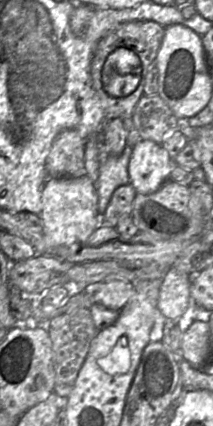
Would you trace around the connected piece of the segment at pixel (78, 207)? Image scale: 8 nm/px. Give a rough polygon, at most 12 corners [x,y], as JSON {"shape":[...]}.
{"shape":[[86,175],[48,179],[40,218],[50,245],[81,244],[100,225]]}

